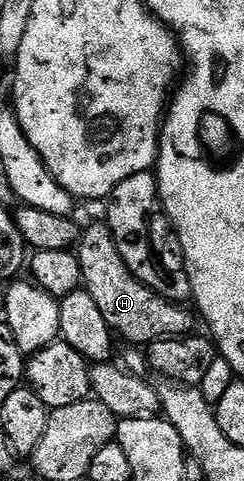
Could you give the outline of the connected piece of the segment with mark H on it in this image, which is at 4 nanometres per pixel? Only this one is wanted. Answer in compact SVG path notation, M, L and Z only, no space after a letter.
M99 222L82 229L77 243L77 255L83 267L82 287L97 301L97 307L105 322L109 322L112 332L122 339L124 336L128 345L146 346L155 340L164 340L170 336L190 336L196 331L196 317L191 317L186 307L161 298L161 294L149 290L149 286L140 282L129 270L129 266L125 266L121 250L117 250L117 242L106 223Z

